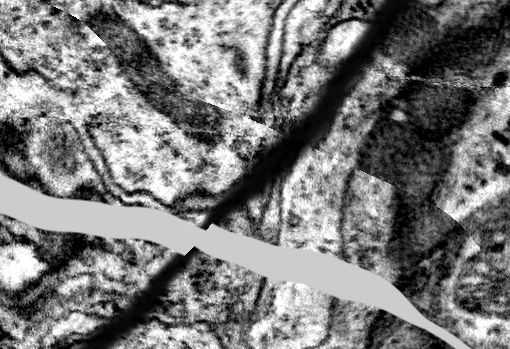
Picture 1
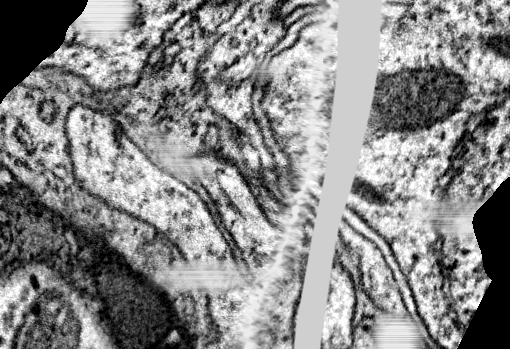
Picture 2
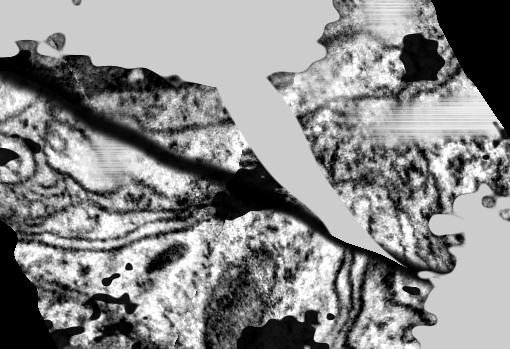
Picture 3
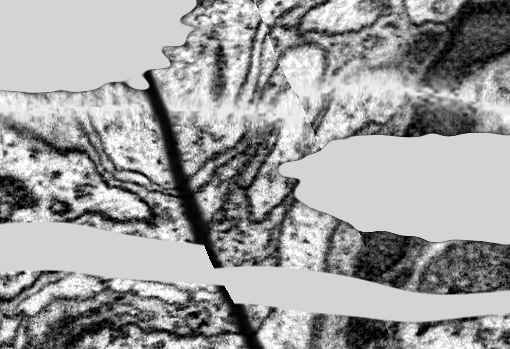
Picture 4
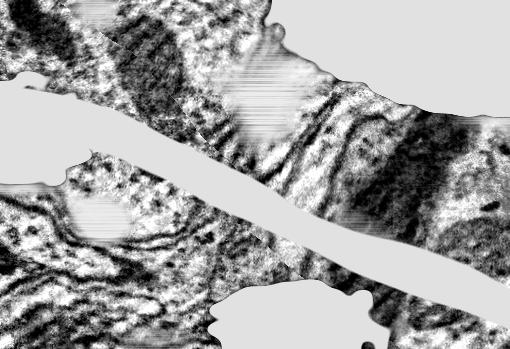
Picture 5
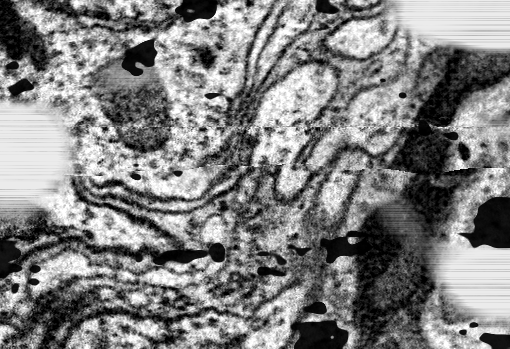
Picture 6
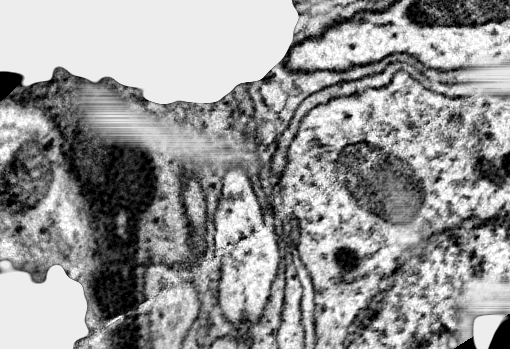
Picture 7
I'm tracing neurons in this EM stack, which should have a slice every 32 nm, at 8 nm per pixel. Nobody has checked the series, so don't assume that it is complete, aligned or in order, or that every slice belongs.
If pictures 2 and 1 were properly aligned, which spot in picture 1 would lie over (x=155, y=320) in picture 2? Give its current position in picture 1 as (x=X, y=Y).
(x=392, y=144)

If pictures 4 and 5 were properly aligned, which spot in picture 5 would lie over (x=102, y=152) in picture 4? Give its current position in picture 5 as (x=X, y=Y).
(x=64, y=212)

